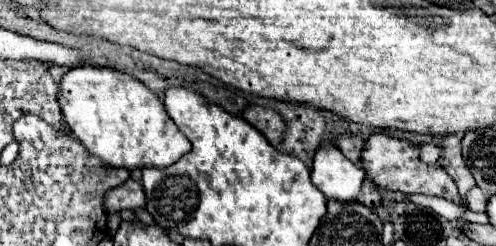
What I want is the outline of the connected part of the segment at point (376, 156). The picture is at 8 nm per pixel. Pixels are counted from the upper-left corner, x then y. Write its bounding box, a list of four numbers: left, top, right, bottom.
[361,134,463,204]

